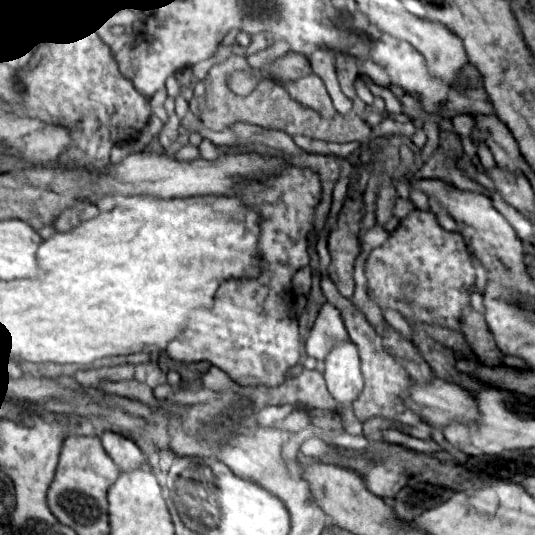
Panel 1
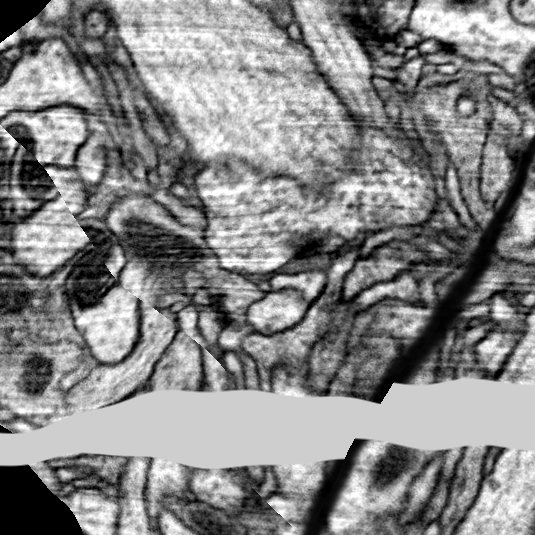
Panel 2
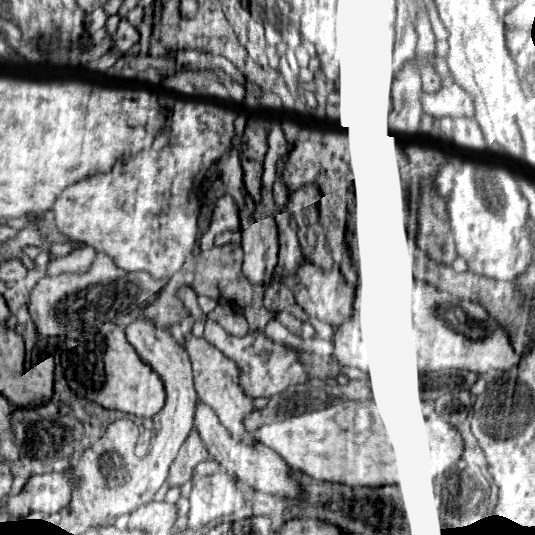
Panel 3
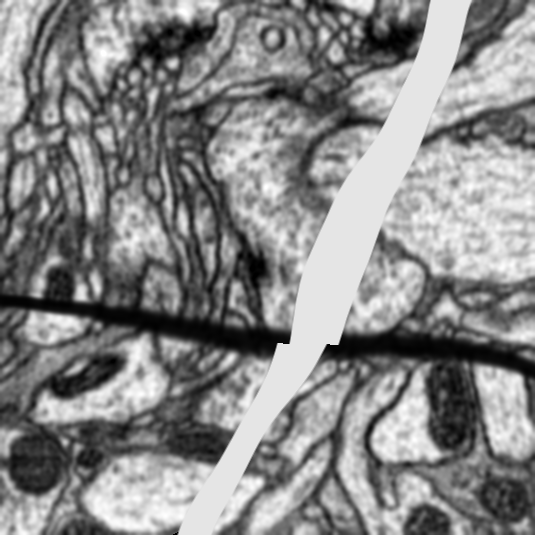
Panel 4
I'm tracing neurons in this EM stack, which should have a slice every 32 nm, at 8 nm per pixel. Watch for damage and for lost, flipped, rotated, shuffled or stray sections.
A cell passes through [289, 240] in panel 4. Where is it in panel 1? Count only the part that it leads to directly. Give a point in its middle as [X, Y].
[251, 334]

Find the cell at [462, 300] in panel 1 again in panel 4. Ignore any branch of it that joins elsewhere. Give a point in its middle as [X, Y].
[136, 226]

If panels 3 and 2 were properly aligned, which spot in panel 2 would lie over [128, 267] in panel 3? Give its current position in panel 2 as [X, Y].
[211, 245]

